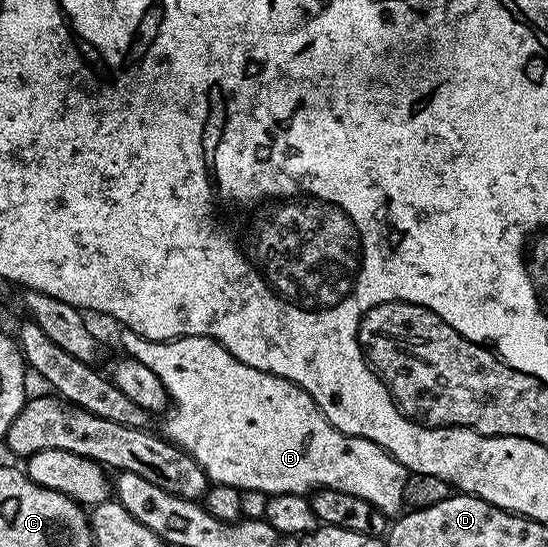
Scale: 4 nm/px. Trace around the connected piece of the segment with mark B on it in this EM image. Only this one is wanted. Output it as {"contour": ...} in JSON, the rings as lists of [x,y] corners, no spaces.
{"contour":[[[124,330],[121,333],[120,344],[124,347],[123,351],[138,362],[142,362],[142,366],[150,366],[150,370],[154,370],[154,374],[158,374],[162,386],[166,386],[172,407],[171,412],[173,411],[172,417],[168,420],[167,439],[176,447],[189,452],[198,462],[198,466],[202,466],[202,470],[207,474],[212,484],[234,486],[244,494],[264,492],[265,497],[294,494],[295,492],[308,494],[317,488],[342,490],[346,494],[354,494],[354,498],[366,498],[366,502],[370,502],[370,506],[377,508],[383,516],[396,518],[401,515],[402,509],[405,507],[404,491],[406,490],[406,482],[410,475],[408,469],[404,468],[402,462],[398,462],[386,449],[378,446],[372,440],[367,440],[361,436],[351,436],[335,428],[322,414],[322,410],[316,405],[314,398],[310,398],[310,394],[306,394],[306,390],[302,390],[294,382],[269,372],[254,370],[254,366],[246,366],[246,362],[238,362],[238,358],[234,358],[234,354],[230,354],[230,350],[226,350],[218,341],[211,340],[209,336],[179,336],[176,340],[148,340],[139,332]]]}

